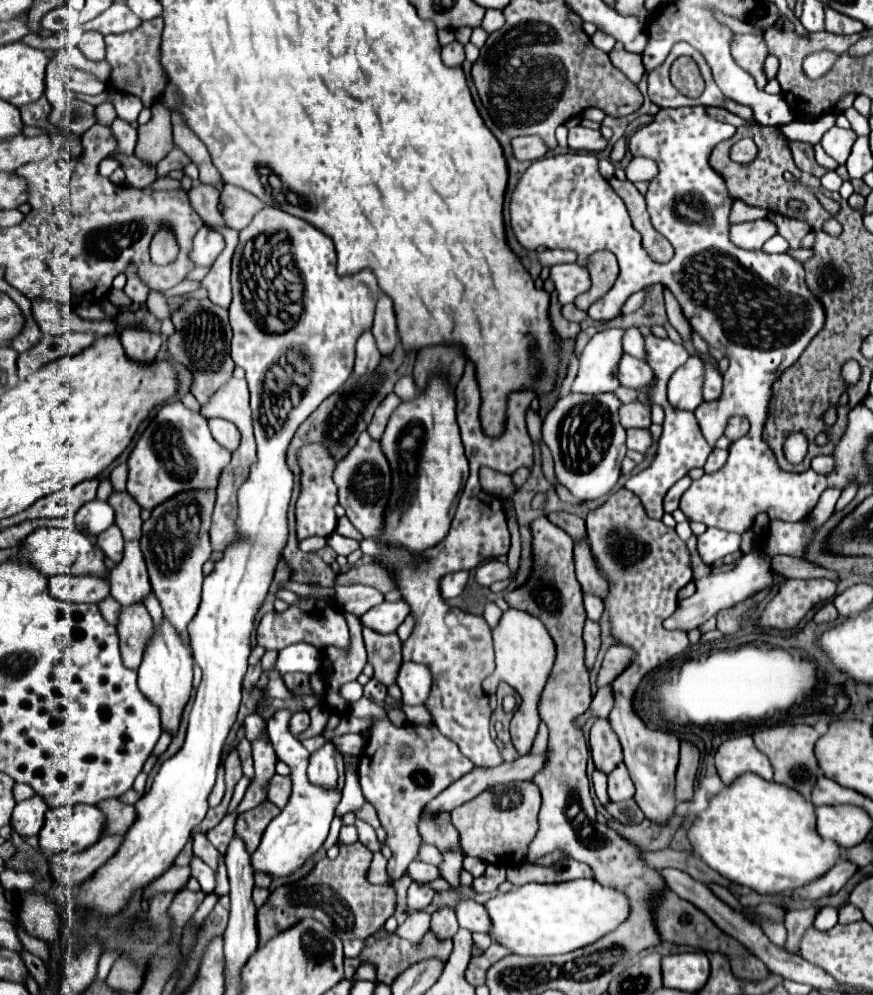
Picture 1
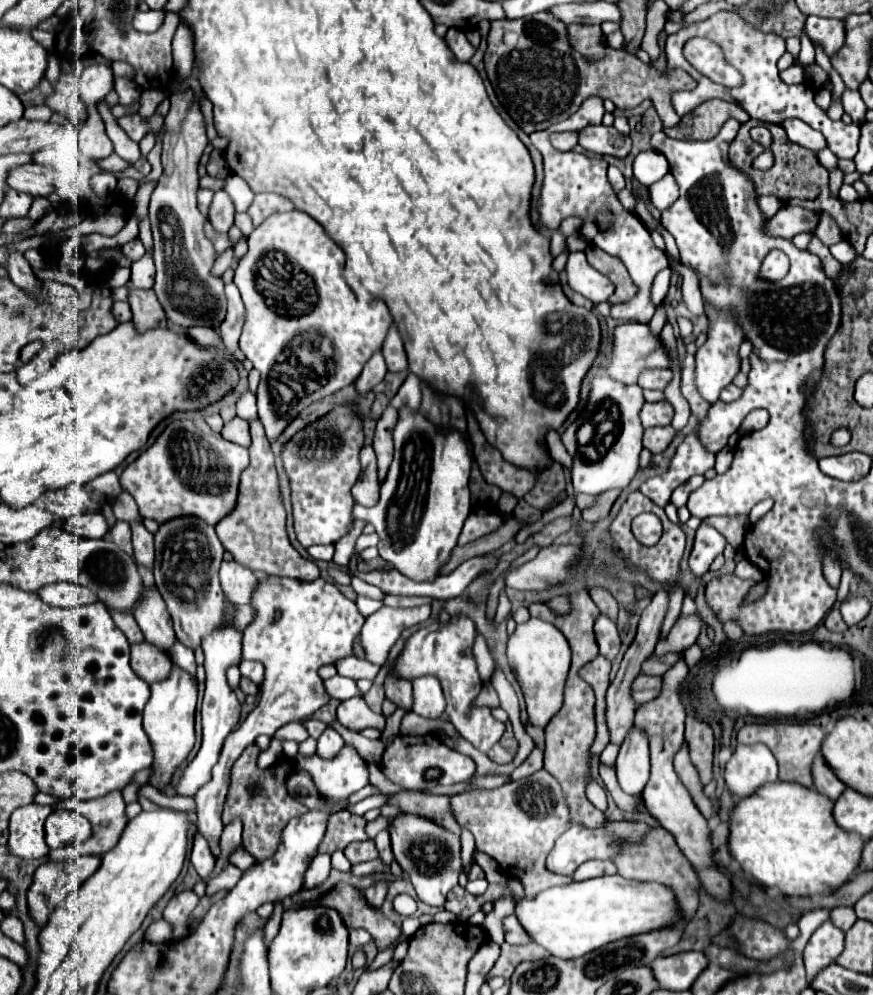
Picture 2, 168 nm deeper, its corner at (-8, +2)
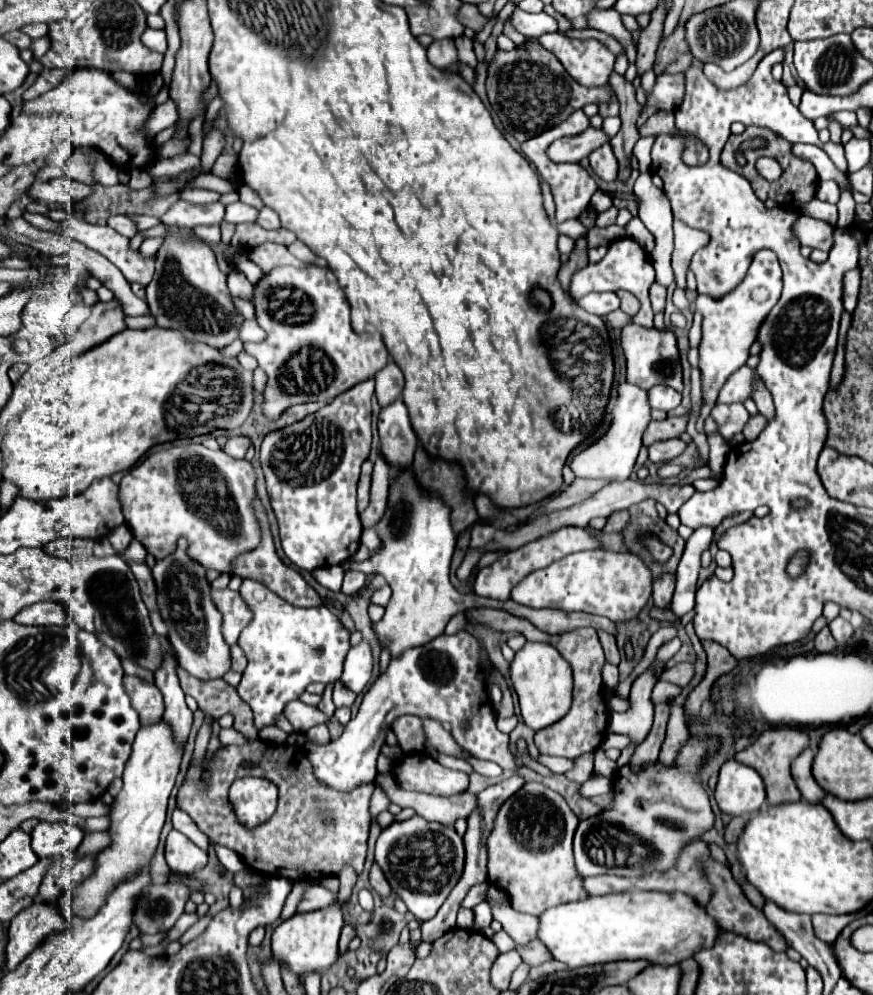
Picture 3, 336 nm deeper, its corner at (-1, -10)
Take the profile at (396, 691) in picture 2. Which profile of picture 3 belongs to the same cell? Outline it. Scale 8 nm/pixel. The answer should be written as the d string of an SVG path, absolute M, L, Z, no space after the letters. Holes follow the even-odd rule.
M399 716L391 730L395 732L399 746L403 748L403 752L413 754L413 752L421 752L423 748L423 730L421 730L421 720L417 716Z

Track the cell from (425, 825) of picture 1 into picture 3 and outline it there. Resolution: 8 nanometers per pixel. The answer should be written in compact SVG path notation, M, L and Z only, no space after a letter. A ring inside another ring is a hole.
M499 930L499 932L495 932L495 936L491 938L493 942L495 942L495 946L499 948L499 952L509 952L509 950L513 950L513 946L515 946L515 942L503 932L503 930Z

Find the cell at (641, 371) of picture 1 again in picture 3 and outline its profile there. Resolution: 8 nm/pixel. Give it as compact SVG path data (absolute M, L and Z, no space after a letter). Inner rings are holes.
M657 384L651 390L647 390L647 398L649 398L651 408L659 408L665 412L677 408L681 402L681 394L669 386L663 386L663 384Z

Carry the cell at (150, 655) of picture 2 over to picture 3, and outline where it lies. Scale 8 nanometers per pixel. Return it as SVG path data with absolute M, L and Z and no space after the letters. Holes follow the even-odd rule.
M125 676L123 684L133 702L133 708L139 712L141 722L155 722L163 716L163 696L153 682L137 676Z

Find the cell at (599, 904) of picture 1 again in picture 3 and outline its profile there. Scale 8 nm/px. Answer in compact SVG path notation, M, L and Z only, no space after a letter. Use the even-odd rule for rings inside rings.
M627 890L613 892L603 896L587 896L585 900L559 904L547 908L539 914L539 930L537 938L547 946L555 960L567 964L571 970L591 964L603 964L611 960L649 960L651 964L679 964L685 958L691 958L697 950L711 946L713 938L717 938L717 926L713 926L713 918L699 908L693 898L687 894L667 894L667 892L643 892L643 890Z

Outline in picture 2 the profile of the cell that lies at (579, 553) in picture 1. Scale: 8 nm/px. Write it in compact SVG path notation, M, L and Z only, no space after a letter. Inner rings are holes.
M590 588L590 596L596 602L596 606L600 608L600 612L604 616L608 616L612 622L616 622L616 618L618 618L618 604L612 598L612 594L608 590L604 590L604 588Z

